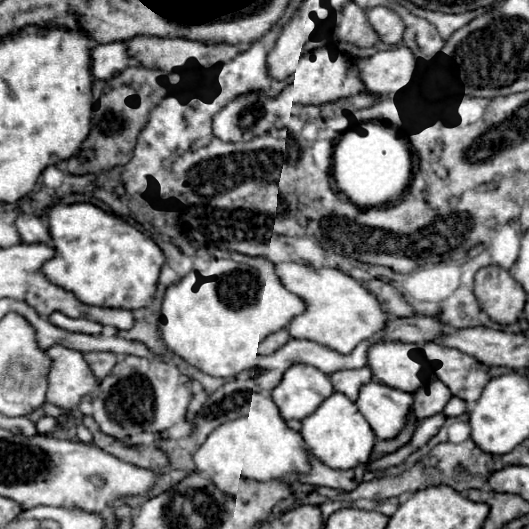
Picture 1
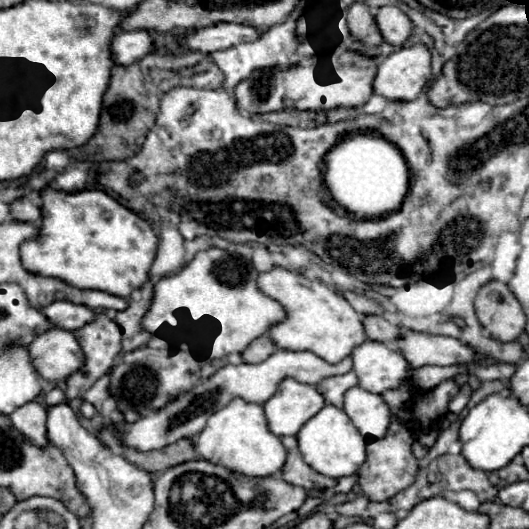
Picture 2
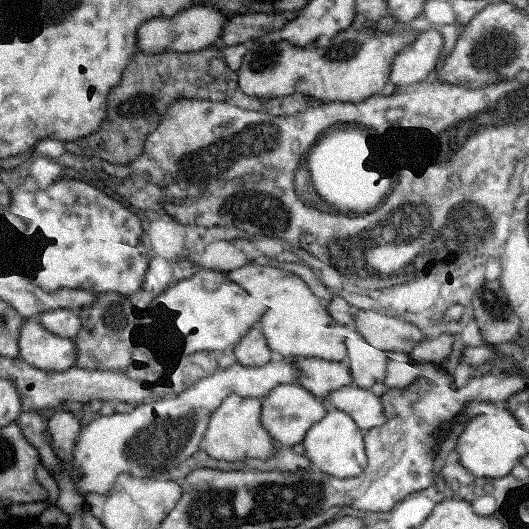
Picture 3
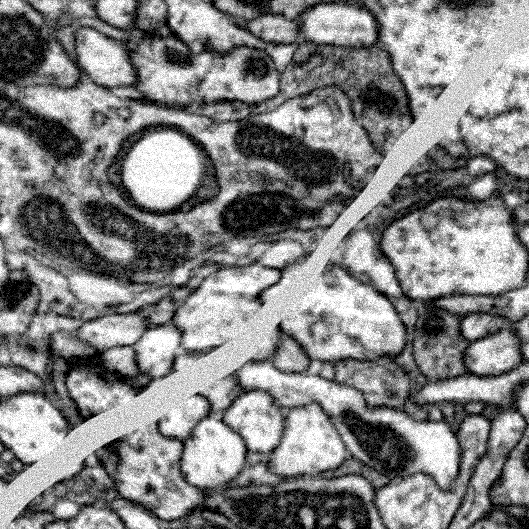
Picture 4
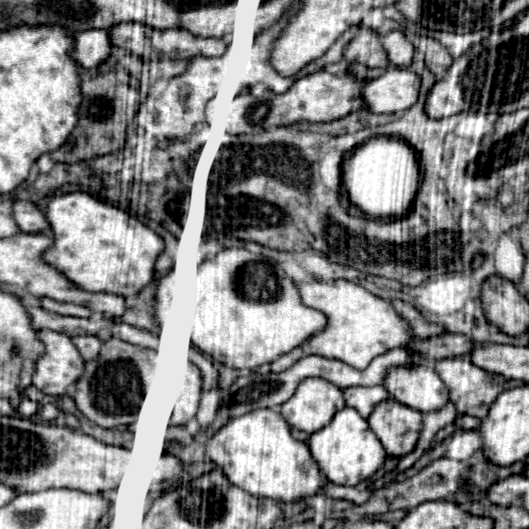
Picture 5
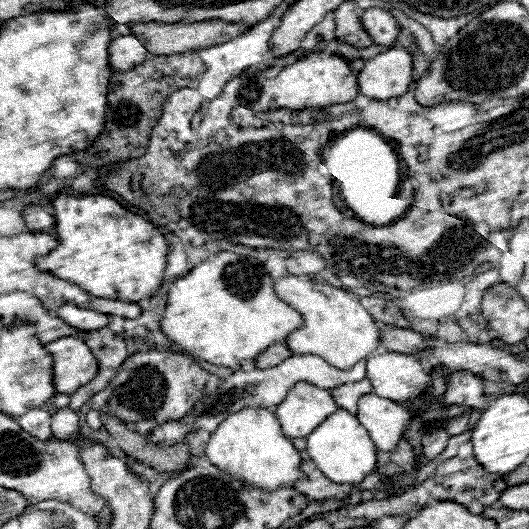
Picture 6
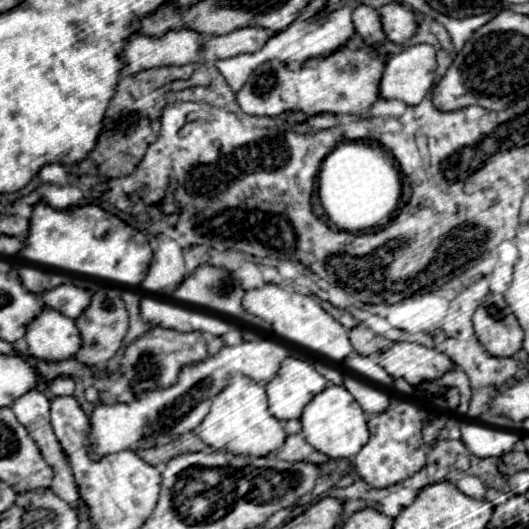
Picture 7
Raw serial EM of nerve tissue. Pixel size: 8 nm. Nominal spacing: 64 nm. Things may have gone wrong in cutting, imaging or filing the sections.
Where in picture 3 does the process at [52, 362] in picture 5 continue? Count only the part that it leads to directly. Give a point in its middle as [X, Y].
[38, 347]

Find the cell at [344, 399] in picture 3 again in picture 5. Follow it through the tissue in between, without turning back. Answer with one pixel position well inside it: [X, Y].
[399, 428]

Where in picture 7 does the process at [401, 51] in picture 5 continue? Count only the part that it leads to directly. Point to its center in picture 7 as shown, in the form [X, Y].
[400, 22]

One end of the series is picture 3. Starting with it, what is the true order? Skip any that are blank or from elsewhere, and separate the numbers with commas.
3, 4, 7, 2, 6, 1, 5

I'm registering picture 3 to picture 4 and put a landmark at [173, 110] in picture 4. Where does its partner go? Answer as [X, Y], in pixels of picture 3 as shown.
[343, 108]

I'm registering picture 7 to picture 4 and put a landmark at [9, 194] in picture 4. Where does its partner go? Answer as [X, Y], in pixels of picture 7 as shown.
[505, 217]

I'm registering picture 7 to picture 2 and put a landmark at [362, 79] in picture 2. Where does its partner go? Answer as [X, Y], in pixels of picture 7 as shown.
[360, 85]

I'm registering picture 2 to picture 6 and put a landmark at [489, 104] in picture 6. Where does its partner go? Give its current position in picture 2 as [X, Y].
[497, 108]

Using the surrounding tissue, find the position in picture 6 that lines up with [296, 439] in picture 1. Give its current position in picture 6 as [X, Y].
[302, 455]

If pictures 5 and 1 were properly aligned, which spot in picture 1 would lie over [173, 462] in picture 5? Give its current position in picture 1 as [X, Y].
[159, 471]

